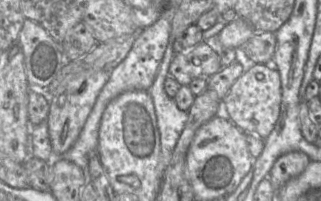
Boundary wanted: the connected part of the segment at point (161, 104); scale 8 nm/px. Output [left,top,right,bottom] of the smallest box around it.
[148,37,188,169]

